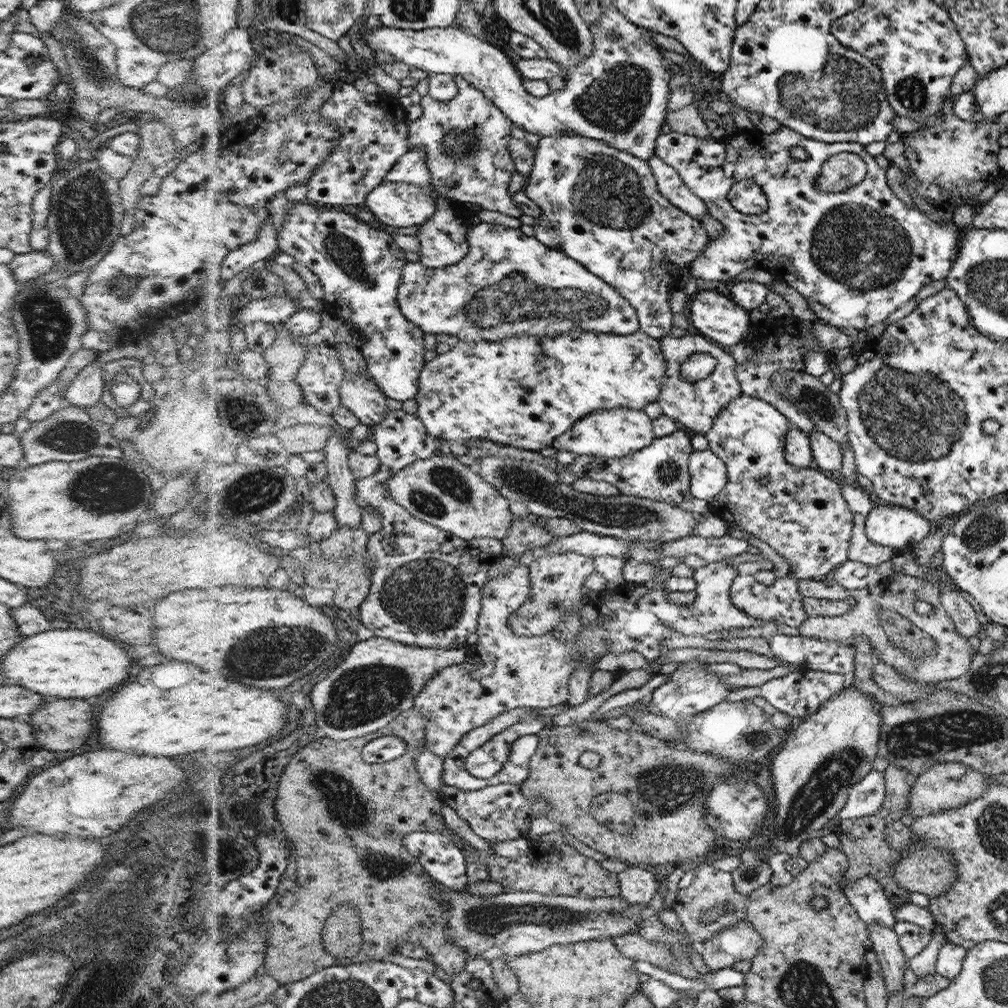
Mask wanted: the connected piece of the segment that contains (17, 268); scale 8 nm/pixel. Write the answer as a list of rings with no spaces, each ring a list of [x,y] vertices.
[[[48,249],[15,254],[9,267],[20,284],[53,270],[53,258]]]

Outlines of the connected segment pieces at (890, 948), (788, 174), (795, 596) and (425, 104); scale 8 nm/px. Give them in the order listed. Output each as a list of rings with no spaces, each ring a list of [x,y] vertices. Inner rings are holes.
[[[868,923],[867,926],[871,928],[872,950],[878,955],[882,966],[880,974],[887,984],[889,996],[904,990],[903,975],[909,968],[899,936],[884,925]]]
[[[783,126],[782,129],[776,131],[776,133],[763,134],[759,129],[754,127],[754,129],[748,129],[745,131],[738,130],[732,135],[726,135],[722,140],[700,138],[696,135],[684,134],[683,132],[670,131],[668,134],[661,134],[659,140],[656,141],[656,156],[658,158],[664,159],[676,171],[679,171],[680,179],[686,184],[691,190],[691,194],[695,195],[696,198],[700,198],[707,206],[707,212],[718,220],[720,224],[724,225],[724,233],[716,239],[711,239],[708,243],[708,247],[704,249],[703,253],[696,258],[695,261],[691,262],[691,269],[689,272],[691,276],[696,278],[703,278],[705,280],[732,280],[735,276],[738,276],[740,272],[746,270],[746,268],[752,268],[752,266],[766,269],[771,272],[773,276],[779,277],[781,280],[785,280],[792,288],[795,288],[800,294],[804,295],[806,302],[808,302],[808,307],[812,310],[812,313],[816,315],[816,323],[826,323],[830,326],[835,326],[836,328],[856,328],[858,331],[862,329],[869,329],[871,326],[884,322],[886,318],[902,304],[906,302],[912,302],[913,296],[916,293],[936,280],[945,279],[950,270],[952,270],[956,260],[958,260],[958,255],[960,254],[960,249],[963,248],[964,231],[957,226],[953,220],[946,220],[946,223],[936,223],[936,218],[932,218],[932,214],[928,214],[928,210],[920,210],[920,206],[908,206],[908,202],[904,202],[904,198],[900,198],[900,194],[896,194],[896,190],[892,190],[892,182],[888,182],[888,170],[882,170],[876,160],[864,150],[864,143],[859,142],[820,142],[816,139],[810,139],[805,135],[801,135],[799,131],[792,130],[787,126]],[[794,146],[800,146],[804,148],[808,153],[808,158],[806,160],[798,160],[790,155],[790,148]],[[839,152],[851,152],[862,157],[862,160],[867,164],[867,174],[864,181],[860,182],[854,188],[846,189],[844,192],[820,192],[816,188],[816,181],[818,181],[818,175],[820,175],[820,168],[827,160],[830,160],[831,156],[838,154]],[[742,180],[750,180],[754,184],[758,184],[768,200],[768,209],[760,215],[744,215],[730,204],[728,201],[728,192],[730,188],[736,184],[736,182],[742,182]]]
[[[788,574],[775,580],[770,585],[764,585],[756,581],[754,575],[740,575],[735,578],[731,588],[731,598],[740,610],[750,614],[752,618],[766,622],[777,620],[791,627],[799,627],[808,617],[803,609],[803,598],[799,593],[797,575]]]
[[[456,75],[457,95],[454,100],[441,101],[434,98],[423,98],[421,106],[424,114],[416,120],[410,121],[411,149],[415,146],[427,150],[432,175],[435,176],[435,190],[442,196],[456,199],[458,204],[474,204],[483,210],[500,212],[506,216],[512,216],[516,221],[522,215],[522,211],[512,203],[512,176],[517,173],[516,164],[512,160],[509,142],[512,140],[512,126],[516,126],[511,118],[503,113],[481,91],[467,79]]]

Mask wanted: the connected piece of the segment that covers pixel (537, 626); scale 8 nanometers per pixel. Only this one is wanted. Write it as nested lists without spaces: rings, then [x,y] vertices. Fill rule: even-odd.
[[[568,552],[568,553],[562,553],[562,554],[547,554],[546,556],[542,556],[538,559],[536,559],[529,570],[529,577],[531,582],[531,589],[529,597],[520,605],[520,608],[518,610],[515,610],[509,617],[508,617],[508,626],[511,627],[512,632],[516,634],[518,637],[538,637],[538,636],[544,636],[546,633],[550,632],[551,630],[562,630],[564,626],[564,618],[566,618],[566,612],[573,610],[579,611],[580,616],[580,610],[582,610],[583,602],[582,602],[582,588],[584,588],[584,582],[586,582],[586,578],[594,572],[594,565],[595,562],[592,562],[592,557],[582,554],[576,554],[575,552]]]

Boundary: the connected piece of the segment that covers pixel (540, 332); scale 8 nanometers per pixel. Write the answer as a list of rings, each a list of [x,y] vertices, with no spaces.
[[[478,223],[469,232],[469,242],[470,253],[455,265],[436,269],[426,266],[421,260],[416,262],[410,261],[406,265],[403,284],[399,292],[400,307],[403,308],[404,315],[408,316],[408,319],[412,320],[421,330],[425,330],[428,334],[450,334],[457,336],[459,340],[489,340],[490,342],[496,342],[497,340],[504,340],[512,336],[516,338],[526,335],[539,336],[540,338],[543,336],[560,336],[561,334],[570,333],[574,329],[620,336],[638,332],[638,312],[628,303],[628,299],[625,299],[623,295],[615,290],[615,287],[610,283],[604,282],[599,275],[592,274],[583,263],[576,262],[576,259],[564,254],[563,251],[553,250],[551,247],[546,246],[546,244],[539,242],[536,238],[525,236],[515,224],[506,227],[500,223]]]

